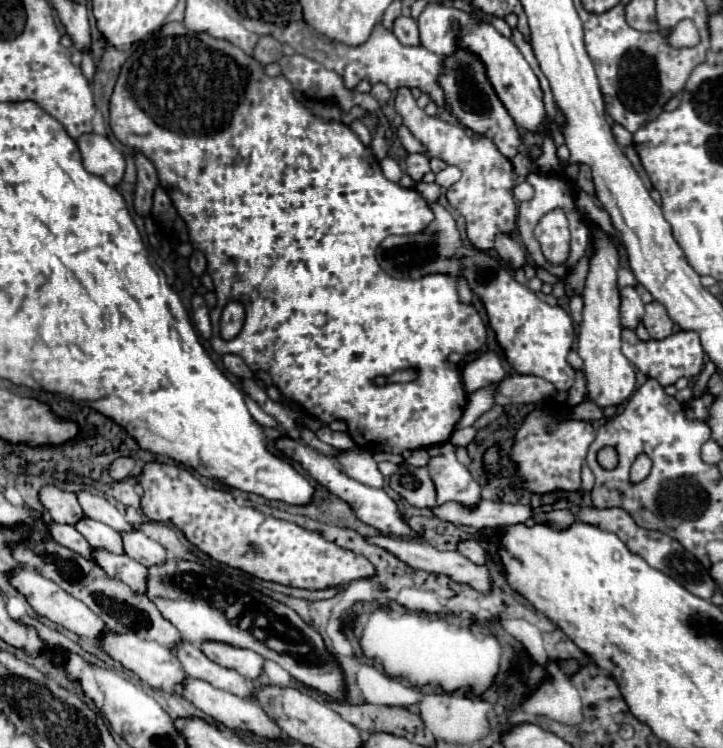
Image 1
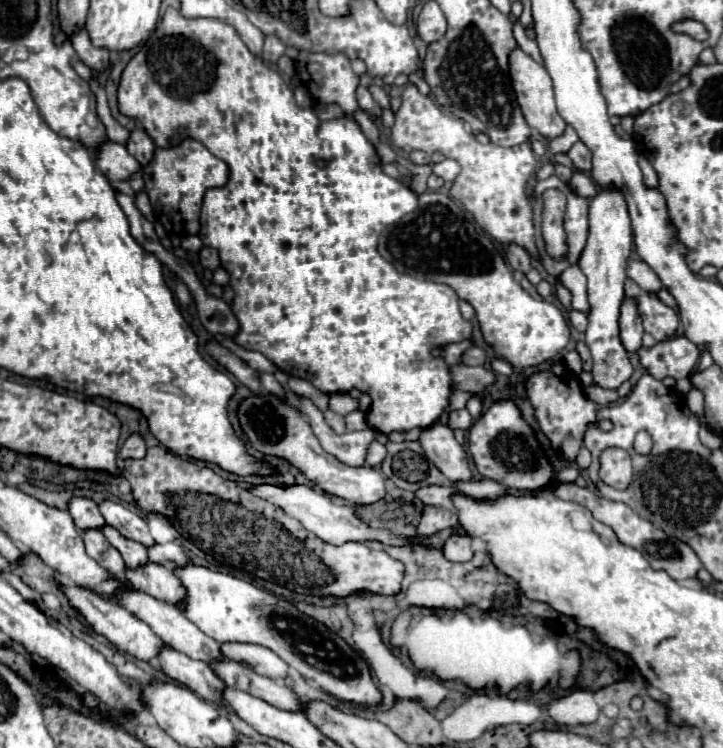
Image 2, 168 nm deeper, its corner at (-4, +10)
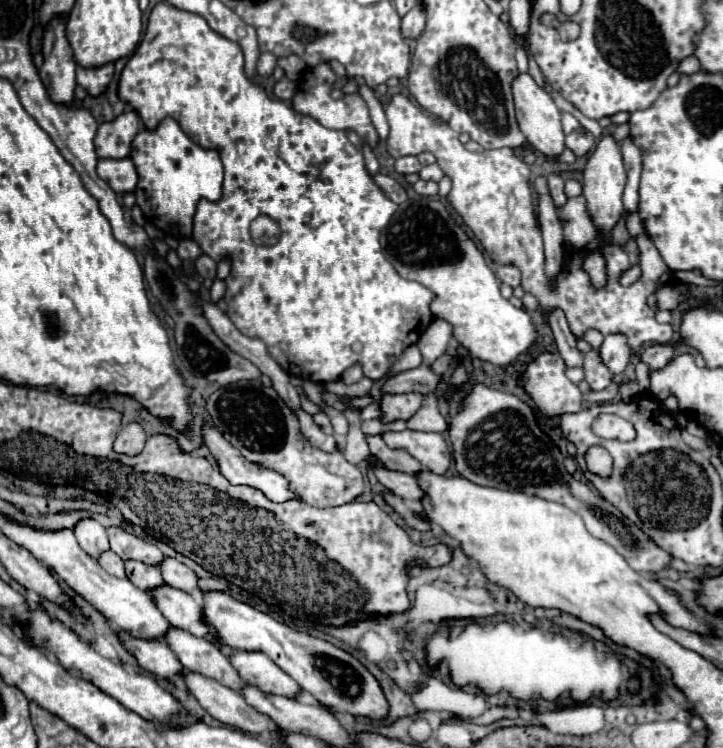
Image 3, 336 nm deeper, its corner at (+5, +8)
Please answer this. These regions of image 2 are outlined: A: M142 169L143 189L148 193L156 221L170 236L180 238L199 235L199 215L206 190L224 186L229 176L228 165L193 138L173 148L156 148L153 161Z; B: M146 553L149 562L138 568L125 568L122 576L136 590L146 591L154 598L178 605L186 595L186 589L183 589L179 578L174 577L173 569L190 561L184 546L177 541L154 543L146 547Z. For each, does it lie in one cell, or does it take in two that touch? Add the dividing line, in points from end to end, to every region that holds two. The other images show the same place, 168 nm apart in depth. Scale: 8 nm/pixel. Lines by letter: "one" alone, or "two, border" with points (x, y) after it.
A: one
B: two, border (149, 562), (161, 563), (172, 570)

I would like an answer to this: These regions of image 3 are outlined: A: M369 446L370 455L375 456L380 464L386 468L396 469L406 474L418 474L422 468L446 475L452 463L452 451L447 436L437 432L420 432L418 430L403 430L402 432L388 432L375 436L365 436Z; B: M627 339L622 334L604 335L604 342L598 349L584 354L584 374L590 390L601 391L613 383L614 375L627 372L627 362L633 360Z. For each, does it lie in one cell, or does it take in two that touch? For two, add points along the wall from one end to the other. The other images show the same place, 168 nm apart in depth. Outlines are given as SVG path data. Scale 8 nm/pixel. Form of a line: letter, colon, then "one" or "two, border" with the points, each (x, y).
A: two, border (380, 435), (390, 447), (404, 449), (422, 467)
B: two, border (598, 349), (597, 354), (601, 362), (613, 375)

